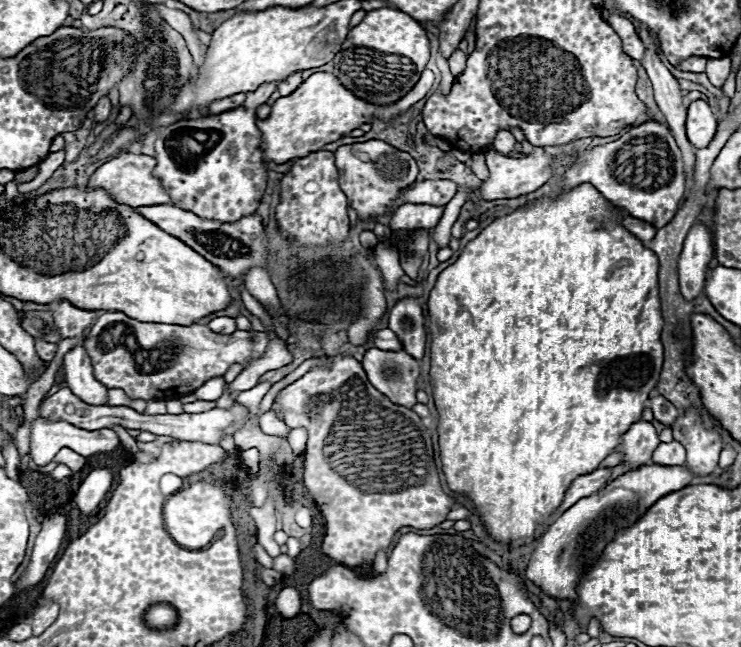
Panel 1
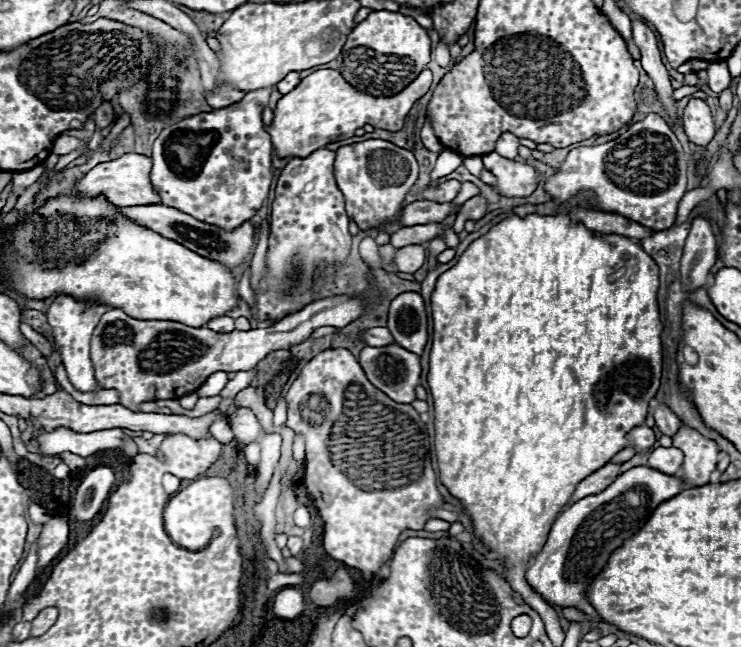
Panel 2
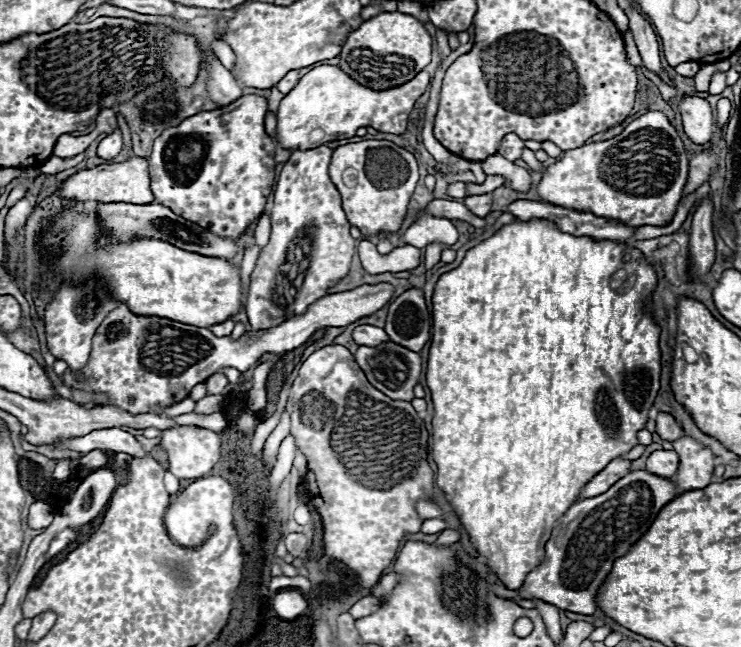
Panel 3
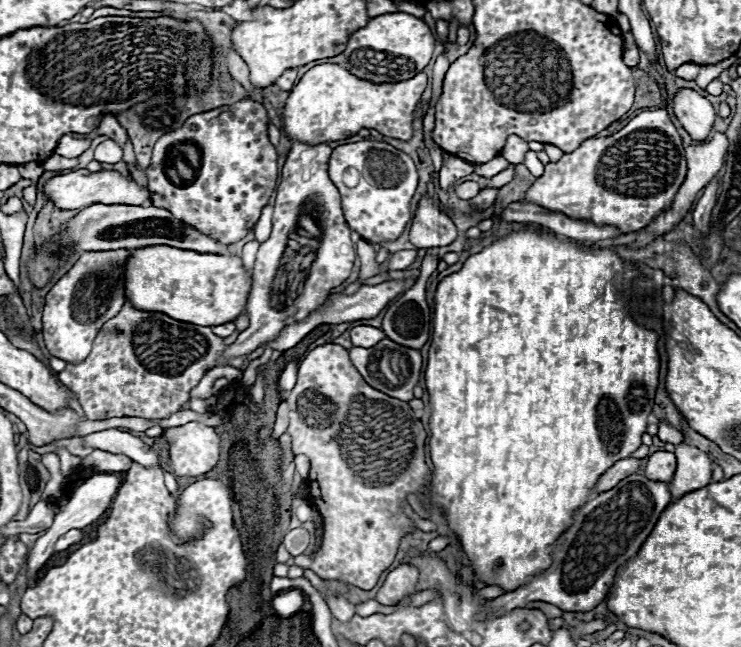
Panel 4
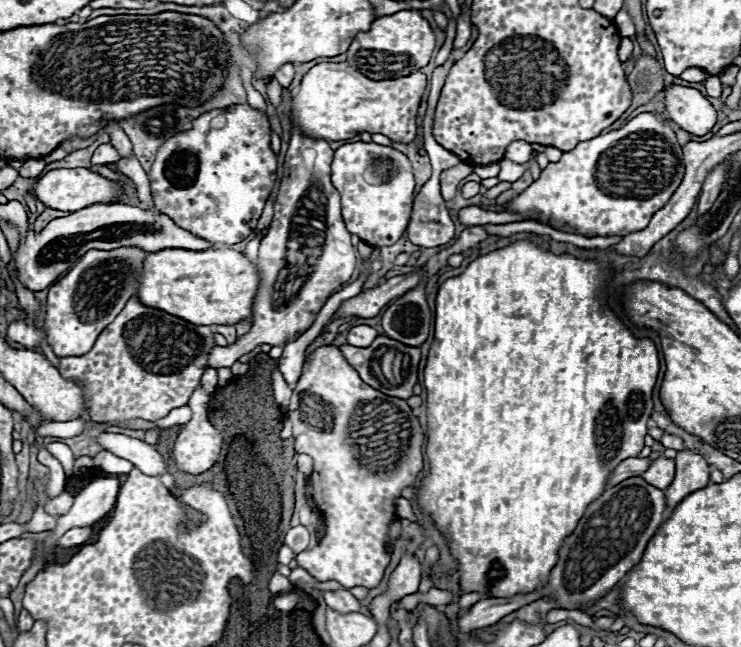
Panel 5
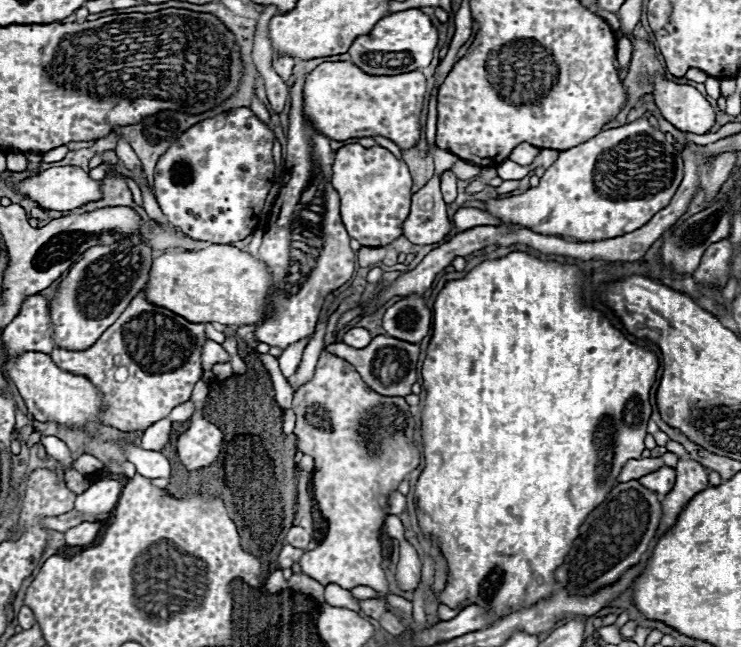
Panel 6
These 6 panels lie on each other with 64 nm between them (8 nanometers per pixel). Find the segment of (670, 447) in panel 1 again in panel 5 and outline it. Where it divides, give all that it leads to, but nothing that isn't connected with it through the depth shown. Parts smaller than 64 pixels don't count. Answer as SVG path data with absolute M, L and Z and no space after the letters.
M658 456L652 460L650 468L642 476L644 480L648 480L648 484L666 490L668 484L672 484L672 472L674 472L674 460Z

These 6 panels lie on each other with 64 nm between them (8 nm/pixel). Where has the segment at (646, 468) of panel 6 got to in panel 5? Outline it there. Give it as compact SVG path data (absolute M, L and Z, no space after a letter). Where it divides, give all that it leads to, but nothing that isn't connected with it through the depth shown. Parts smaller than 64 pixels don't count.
M626 458L626 460L622 460L616 466L616 470L610 474L608 486L620 484L620 480L626 480L628 476L640 476L644 472L644 468L648 468L648 464L650 464L648 458Z

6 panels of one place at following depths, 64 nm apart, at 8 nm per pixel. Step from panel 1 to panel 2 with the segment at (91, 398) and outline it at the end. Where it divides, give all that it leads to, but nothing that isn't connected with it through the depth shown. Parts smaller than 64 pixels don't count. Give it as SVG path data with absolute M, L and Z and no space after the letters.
M58 296L52 302L50 310L46 312L48 314L48 324L50 324L50 328L54 328L52 330L54 332L54 346L62 356L62 362L64 362L64 368L68 372L70 384L78 392L98 392L98 390L102 390L96 384L94 368L92 368L92 362L90 362L90 336L92 336L92 328L96 328L98 320L104 312L108 312L108 306L84 304L84 302L72 300L70 296Z

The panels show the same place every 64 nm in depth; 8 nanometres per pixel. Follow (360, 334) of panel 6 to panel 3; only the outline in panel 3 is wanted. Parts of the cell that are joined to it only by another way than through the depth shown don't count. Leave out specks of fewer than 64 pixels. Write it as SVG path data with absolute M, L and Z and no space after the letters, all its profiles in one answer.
M358 326L354 328L354 340L360 346L378 346L382 342L388 342L388 334L384 328L378 326Z

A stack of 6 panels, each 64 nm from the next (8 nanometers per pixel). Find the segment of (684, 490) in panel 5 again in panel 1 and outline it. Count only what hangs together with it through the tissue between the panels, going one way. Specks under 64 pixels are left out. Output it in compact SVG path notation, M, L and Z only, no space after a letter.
M696 406L682 412L672 424L674 440L680 440L686 448L686 464L698 474L708 476L718 466L718 454L724 448L724 440L718 428L706 428Z

